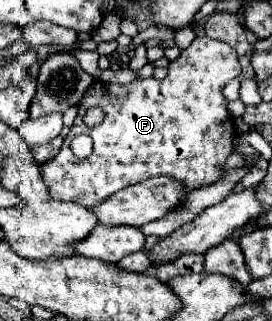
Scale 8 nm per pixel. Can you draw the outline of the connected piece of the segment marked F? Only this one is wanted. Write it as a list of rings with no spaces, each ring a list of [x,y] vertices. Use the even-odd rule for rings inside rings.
[[[203,35],[195,37],[195,41],[169,63],[169,73],[161,81],[153,77],[133,81],[129,83],[129,93],[123,87],[119,89],[119,85],[97,83],[81,99],[79,115],[61,151],[39,165],[49,195],[91,209],[103,203],[111,193],[157,175],[183,181],[187,193],[217,181],[225,173],[219,163],[235,151],[235,125],[227,113],[227,101],[221,89],[239,75],[241,65],[235,49]],[[91,107],[99,107],[105,113],[103,123],[97,127],[87,127],[83,123]],[[79,133],[89,133],[93,137],[95,147],[87,159],[75,157],[69,149],[69,141]]]

